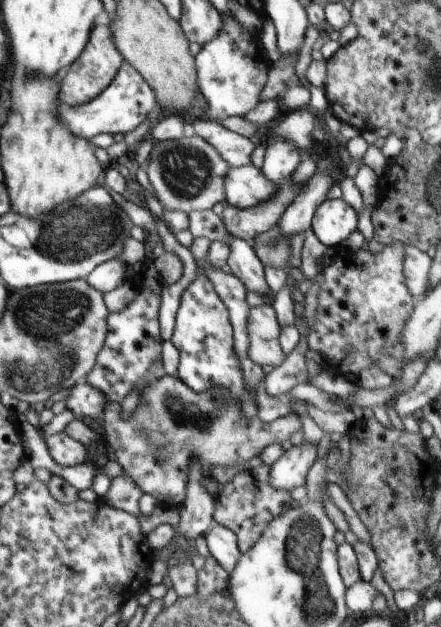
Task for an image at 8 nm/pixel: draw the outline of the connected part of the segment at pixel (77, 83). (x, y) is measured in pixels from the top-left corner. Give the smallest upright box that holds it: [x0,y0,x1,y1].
[58,25,124,107]

